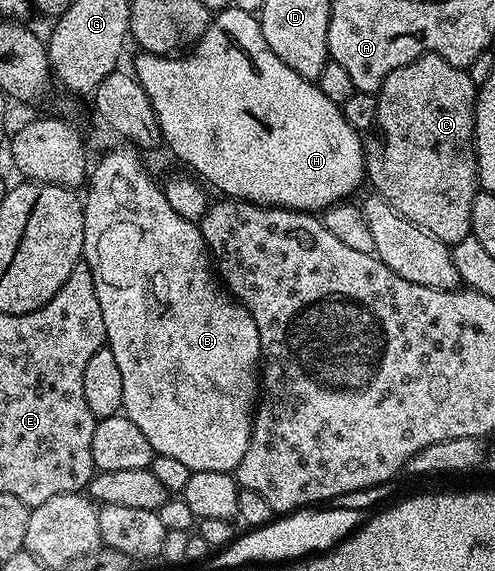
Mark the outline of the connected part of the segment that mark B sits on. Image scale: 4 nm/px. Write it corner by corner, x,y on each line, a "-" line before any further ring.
123,146
127,148
115,148
112,152
107,152
99,160
99,165
92,167
89,172
89,185
87,196
83,200
83,217
85,218
85,242
83,243
83,260
89,266
89,270
93,274
93,286
97,290
97,302
101,302
101,314
105,318
105,330
107,331
106,347
113,350
113,358
117,358
117,367
121,369
121,386
123,387
123,412
137,426
137,430
141,430
141,434
145,434
145,438
149,438
149,446
152,453
169,454
169,458
178,458
184,466
189,466
191,473
200,472
201,470
217,470
218,472
234,473
236,466
241,462
241,458
245,458
245,450
251,441
251,429
253,427
253,417
257,407
257,377
261,372
261,338
257,334
257,322
253,322
253,318
249,314
249,310
243,307
238,300
232,298
217,283
216,277
213,275
212,265
209,263
209,249
203,240
203,231
199,229
198,223
193,220
181,218
181,214
176,214
169,206
169,201
165,199
162,187
158,183
151,181
151,176
147,173
147,168
143,165
143,160
138,156
140,153
134,147

